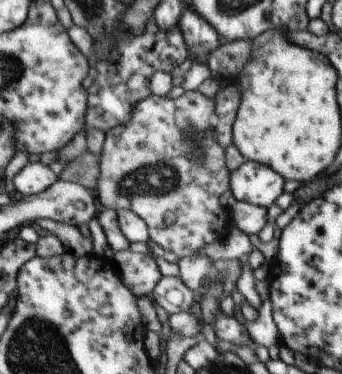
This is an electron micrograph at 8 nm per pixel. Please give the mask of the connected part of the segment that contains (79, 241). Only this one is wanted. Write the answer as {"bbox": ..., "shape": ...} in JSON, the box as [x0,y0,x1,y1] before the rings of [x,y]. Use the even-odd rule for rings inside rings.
{"bbox":[31,219,91,257],"shape":[[[33,219],[31,223],[39,225],[54,235],[64,247],[65,252],[73,254],[75,257],[83,257],[91,253],[91,241],[85,239],[75,226],[54,222],[52,219]]]}

